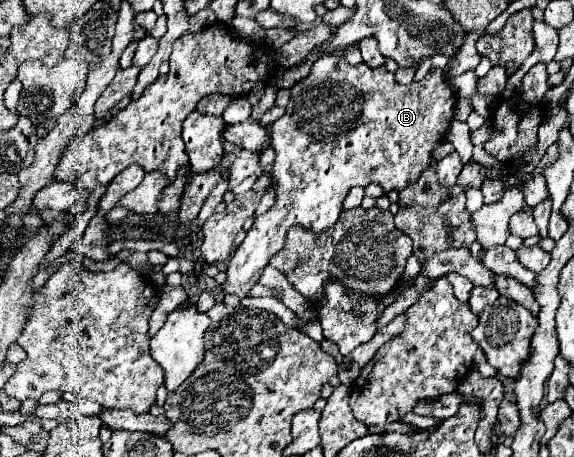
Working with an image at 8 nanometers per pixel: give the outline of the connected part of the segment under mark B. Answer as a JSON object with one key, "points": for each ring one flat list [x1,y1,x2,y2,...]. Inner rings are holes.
{"points":[[332,54,318,58,310,74,300,80,290,92,292,98,286,106,286,114,272,126,272,146,276,150,272,176,278,182,278,198,266,214,256,218,246,240,230,258,226,270,228,280,222,284,224,294,234,294,240,298,248,296,250,288,258,284,260,274,268,266,270,258,284,248,286,232,290,226,300,224,314,232,332,228,342,212,342,202,350,188,376,182,384,188,384,192,400,192,416,182,416,178,430,166,430,152,436,142,444,140,456,108,456,96,444,80,442,70,428,72,424,80,402,86,384,66,374,70,368,68,364,62,358,66,350,66,344,58]]}

